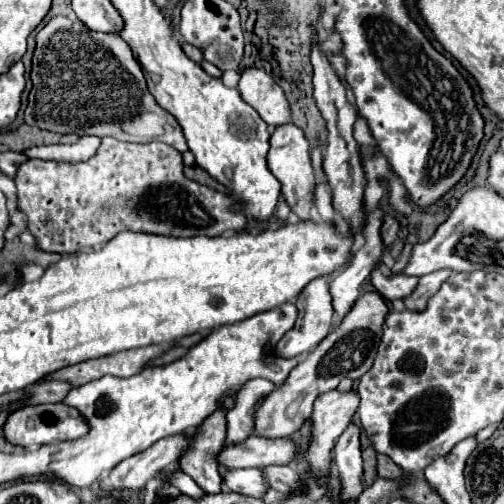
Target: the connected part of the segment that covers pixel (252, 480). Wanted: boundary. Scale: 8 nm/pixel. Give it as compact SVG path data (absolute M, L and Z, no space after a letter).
M229 470L229 476L225 476L225 484L231 492L251 496L251 498L263 498L269 490L263 472L253 470Z

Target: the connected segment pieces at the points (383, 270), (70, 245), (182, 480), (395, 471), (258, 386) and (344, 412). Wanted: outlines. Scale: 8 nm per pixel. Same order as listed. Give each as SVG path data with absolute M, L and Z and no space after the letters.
M379 262L371 272L371 284L389 302L407 298L417 288L417 282L419 282L417 276L393 274L383 262Z
M103 138L97 154L79 164L27 160L15 174L17 208L27 216L27 228L45 252L75 252L77 248L109 242L123 230L149 232L165 236L219 236L227 230L245 230L247 216L233 212L233 198L201 186L183 174L181 154L163 142L127 144L115 138Z
M173 472L173 476L165 476L163 474L163 478L169 480L175 488L179 488L181 494L185 494L185 496L189 496L193 500L199 500L199 498L205 496L205 492L197 484L193 484L193 480L185 472Z
M377 454L377 472L381 478L403 478L401 468L397 468L397 464L393 464L385 454Z
M253 378L249 380L239 392L237 392L237 404L227 412L227 436L225 446L239 444L253 436L255 432L255 412L259 410L261 402L273 392L273 384L265 378Z
M331 390L331 392L325 392L325 394L317 396L315 410L313 410L313 416L311 416L311 422L313 422L313 438L311 438L311 448L307 452L307 460L311 464L311 476L313 478L321 478L321 476L327 476L329 474L331 450L333 450L337 438L351 424L357 408L359 408L359 394L355 390L349 390L349 392Z

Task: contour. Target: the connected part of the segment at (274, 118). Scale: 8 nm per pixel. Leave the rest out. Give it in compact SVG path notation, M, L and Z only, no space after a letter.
M245 68L239 80L239 92L247 104L251 104L269 126L281 126L289 122L291 110L283 90L275 84L271 74L261 68Z

